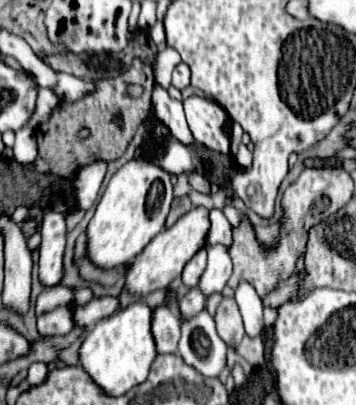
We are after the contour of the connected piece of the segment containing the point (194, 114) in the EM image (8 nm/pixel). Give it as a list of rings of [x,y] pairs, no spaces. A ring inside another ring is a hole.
[[[189,96],[183,100],[183,106],[195,142],[221,154],[229,154],[229,136],[225,132],[227,112],[217,102],[199,96]]]

